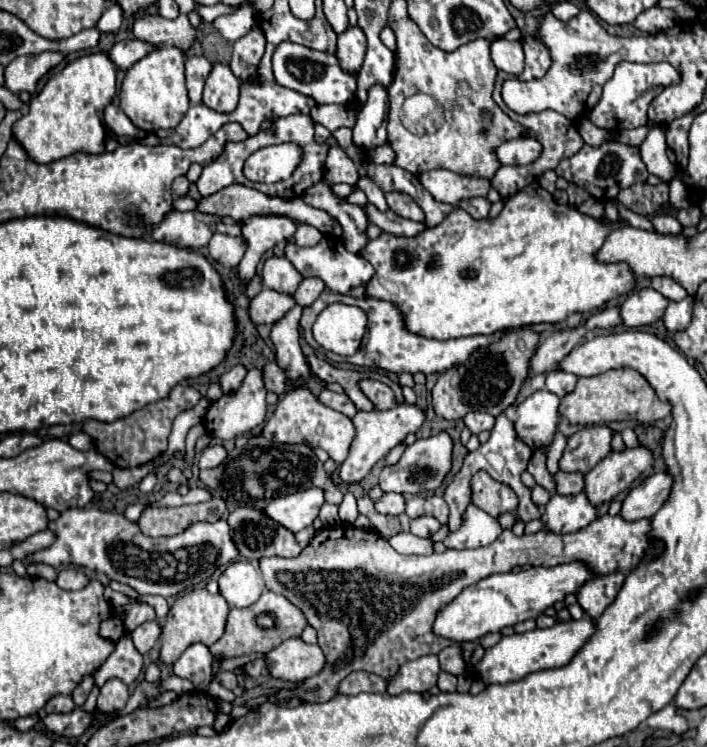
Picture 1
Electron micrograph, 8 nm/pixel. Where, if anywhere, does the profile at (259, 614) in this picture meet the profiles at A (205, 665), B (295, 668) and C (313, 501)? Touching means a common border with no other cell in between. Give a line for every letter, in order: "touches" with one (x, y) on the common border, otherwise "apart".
A: touches (213, 653)
B: touches (282, 642)
C: apart

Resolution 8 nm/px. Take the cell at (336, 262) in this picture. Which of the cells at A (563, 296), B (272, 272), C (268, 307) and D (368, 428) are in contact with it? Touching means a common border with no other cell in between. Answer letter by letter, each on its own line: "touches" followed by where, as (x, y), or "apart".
A: touches (372, 267)
B: touches (293, 266)
C: apart
D: apart

